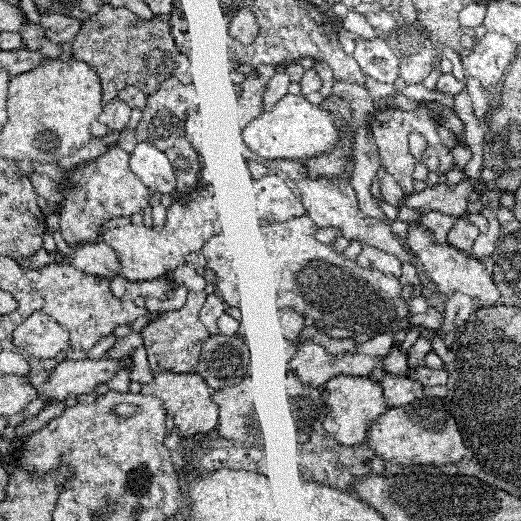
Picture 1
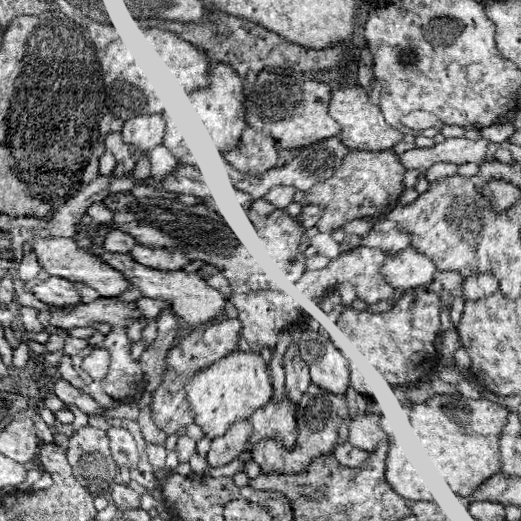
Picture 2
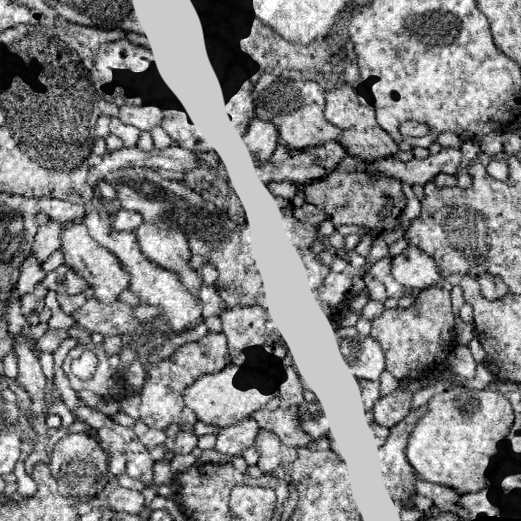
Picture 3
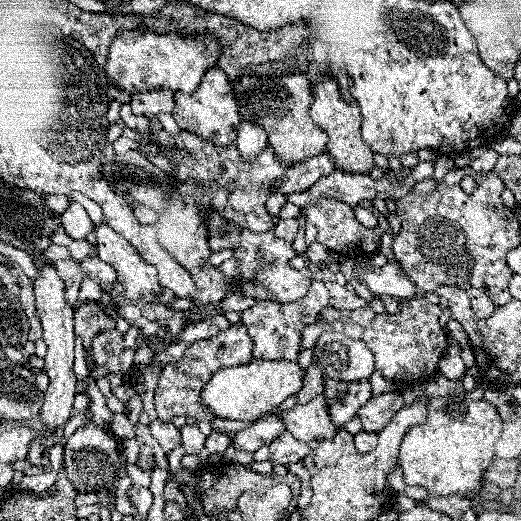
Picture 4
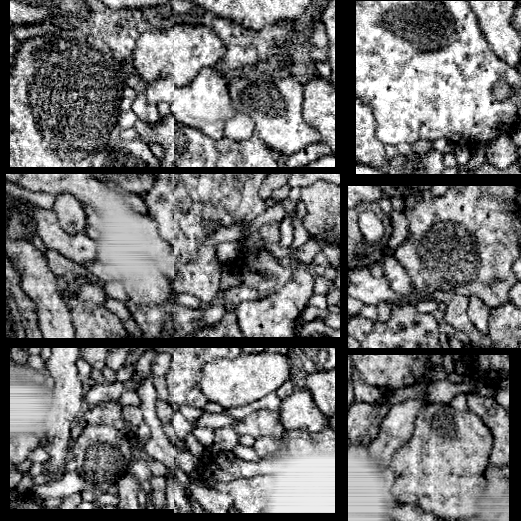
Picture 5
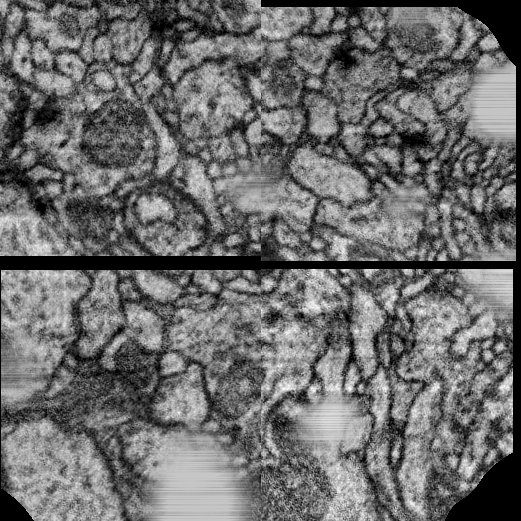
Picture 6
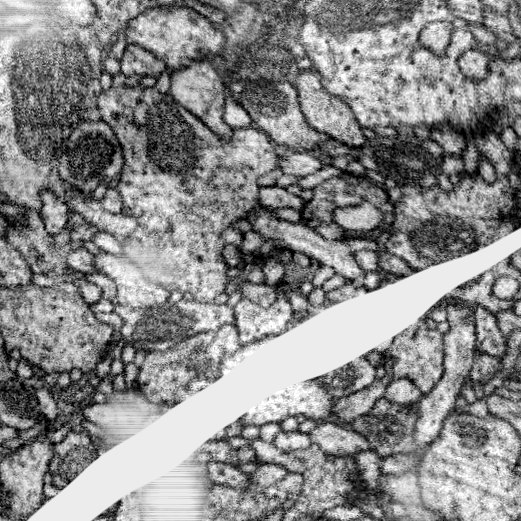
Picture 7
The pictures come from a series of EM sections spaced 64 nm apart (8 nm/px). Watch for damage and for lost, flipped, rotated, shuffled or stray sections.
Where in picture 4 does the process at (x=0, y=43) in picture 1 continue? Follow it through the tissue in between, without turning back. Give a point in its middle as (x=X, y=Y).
(x=458, y=507)

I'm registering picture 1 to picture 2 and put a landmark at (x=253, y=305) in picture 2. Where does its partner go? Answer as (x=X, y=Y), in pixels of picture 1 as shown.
(x=275, y=206)

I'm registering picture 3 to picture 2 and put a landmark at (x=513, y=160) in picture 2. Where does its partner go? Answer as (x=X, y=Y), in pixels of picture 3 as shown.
(x=508, y=175)

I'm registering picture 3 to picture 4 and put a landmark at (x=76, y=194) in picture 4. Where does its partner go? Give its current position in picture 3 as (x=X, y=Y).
(x=54, y=203)

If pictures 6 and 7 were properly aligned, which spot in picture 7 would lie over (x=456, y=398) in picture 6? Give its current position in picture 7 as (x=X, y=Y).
(x=2, y=307)

